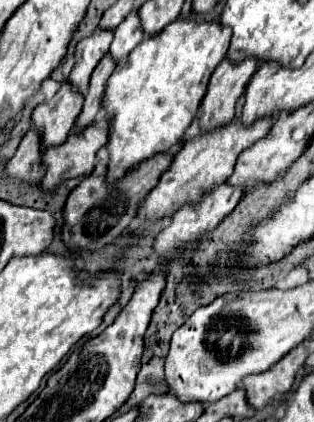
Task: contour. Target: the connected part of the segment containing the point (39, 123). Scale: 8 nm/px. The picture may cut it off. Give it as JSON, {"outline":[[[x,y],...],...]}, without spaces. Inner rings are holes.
{"outline":[[[64,81],[50,101],[44,101],[34,109],[32,123],[44,131],[44,149],[66,141],[82,111],[82,103],[84,97],[78,95],[68,81]]]}

